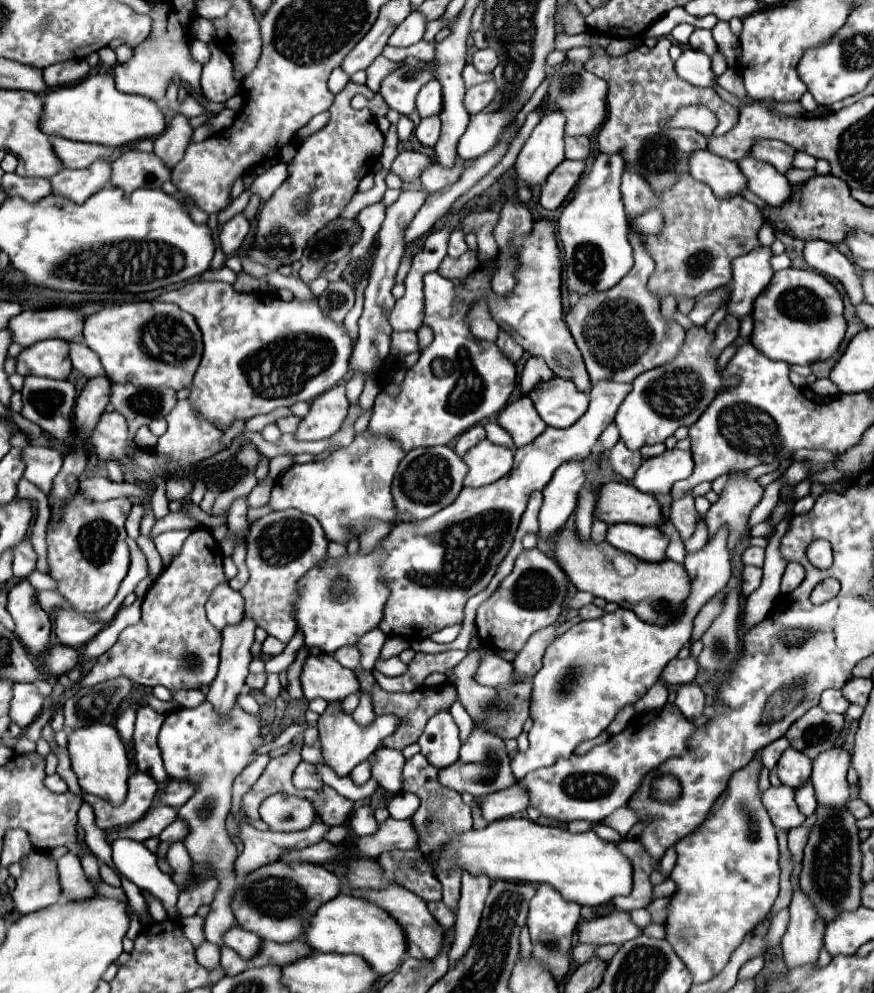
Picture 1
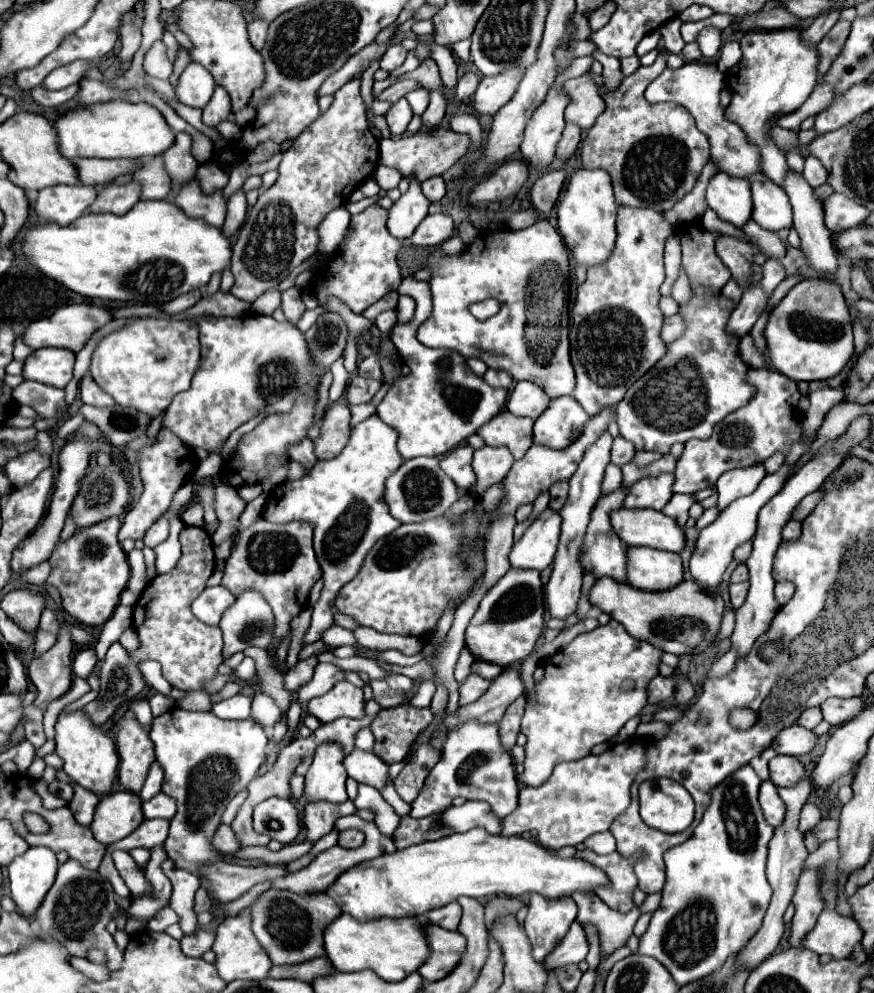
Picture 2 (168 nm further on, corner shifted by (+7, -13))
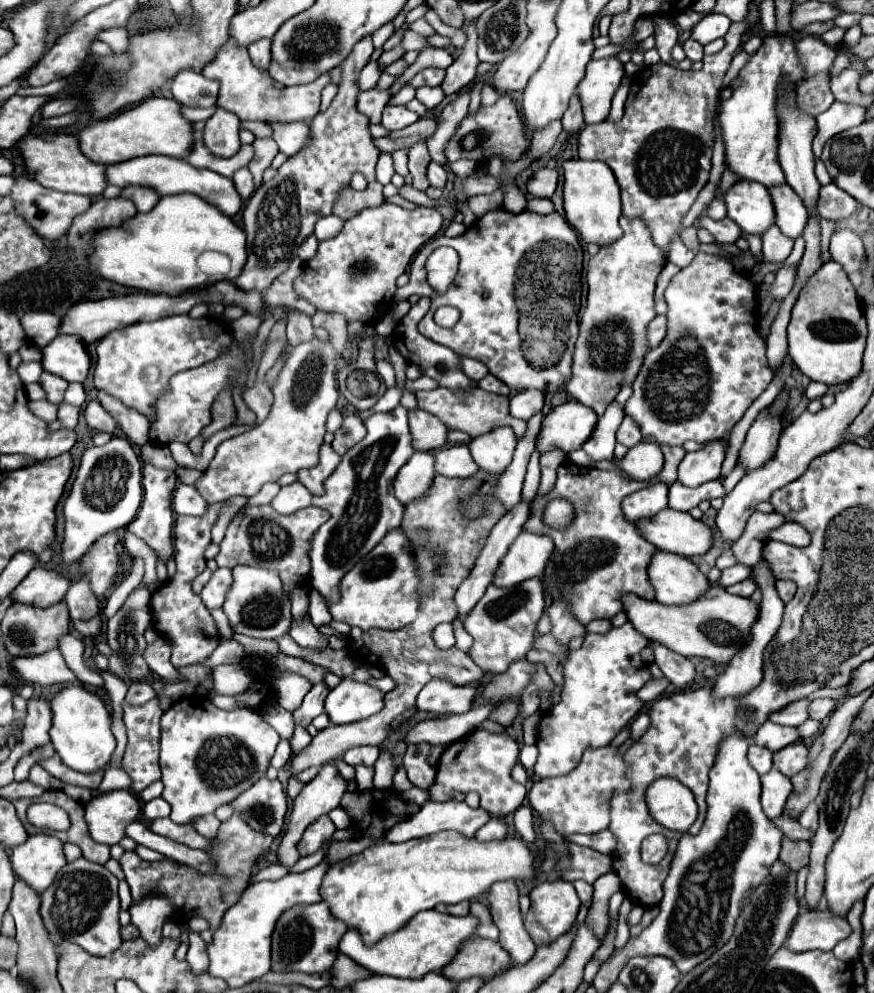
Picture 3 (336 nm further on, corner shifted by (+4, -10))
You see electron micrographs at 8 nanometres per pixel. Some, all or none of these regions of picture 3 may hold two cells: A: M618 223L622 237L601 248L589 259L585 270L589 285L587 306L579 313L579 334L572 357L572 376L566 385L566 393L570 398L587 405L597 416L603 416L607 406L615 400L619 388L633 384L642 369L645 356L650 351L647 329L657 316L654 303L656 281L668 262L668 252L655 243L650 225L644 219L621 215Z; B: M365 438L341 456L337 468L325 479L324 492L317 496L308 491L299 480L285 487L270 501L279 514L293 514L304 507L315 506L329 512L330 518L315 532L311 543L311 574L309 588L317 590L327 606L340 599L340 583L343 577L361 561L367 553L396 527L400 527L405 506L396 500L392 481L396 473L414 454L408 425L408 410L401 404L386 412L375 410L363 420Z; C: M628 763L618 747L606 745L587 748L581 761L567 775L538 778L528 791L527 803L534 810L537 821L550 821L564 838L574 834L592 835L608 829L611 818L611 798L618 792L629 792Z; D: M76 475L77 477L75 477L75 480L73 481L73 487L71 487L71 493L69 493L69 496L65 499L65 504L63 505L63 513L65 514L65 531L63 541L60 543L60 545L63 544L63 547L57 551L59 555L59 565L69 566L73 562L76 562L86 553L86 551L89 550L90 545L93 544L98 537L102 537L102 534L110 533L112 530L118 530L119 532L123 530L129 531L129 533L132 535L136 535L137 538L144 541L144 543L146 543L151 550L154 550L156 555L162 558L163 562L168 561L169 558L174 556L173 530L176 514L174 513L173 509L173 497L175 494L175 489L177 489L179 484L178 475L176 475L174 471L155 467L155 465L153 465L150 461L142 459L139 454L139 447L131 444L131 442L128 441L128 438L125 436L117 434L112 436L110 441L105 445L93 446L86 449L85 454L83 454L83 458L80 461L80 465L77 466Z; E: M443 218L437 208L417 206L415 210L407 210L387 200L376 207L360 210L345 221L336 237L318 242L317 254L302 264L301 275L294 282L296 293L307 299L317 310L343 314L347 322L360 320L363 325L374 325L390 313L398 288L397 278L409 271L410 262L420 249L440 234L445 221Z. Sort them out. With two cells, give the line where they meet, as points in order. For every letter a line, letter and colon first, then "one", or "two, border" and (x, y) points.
A: one
B: one
C: one
D: two, border (142, 459), (142, 497), (134, 517), (124, 530)
E: one

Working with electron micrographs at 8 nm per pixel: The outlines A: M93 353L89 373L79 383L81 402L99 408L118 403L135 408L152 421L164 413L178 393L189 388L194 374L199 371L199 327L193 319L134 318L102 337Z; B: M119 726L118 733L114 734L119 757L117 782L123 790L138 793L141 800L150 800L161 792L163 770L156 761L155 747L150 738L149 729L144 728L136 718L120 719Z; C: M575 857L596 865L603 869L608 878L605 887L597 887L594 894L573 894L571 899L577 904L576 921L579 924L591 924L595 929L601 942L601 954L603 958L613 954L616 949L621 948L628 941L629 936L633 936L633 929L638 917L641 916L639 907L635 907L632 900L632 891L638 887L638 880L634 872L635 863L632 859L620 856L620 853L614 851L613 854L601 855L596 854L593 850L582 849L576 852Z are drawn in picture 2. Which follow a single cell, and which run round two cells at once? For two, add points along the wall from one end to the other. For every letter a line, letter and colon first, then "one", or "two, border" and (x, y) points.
A: two, border (89, 372), (89, 375), (117, 402)
B: two, border (155, 760), (149, 766), (147, 775), (138, 793)
C: two, border (594, 894), (609, 907), (618, 911), (626, 912), (634, 907)

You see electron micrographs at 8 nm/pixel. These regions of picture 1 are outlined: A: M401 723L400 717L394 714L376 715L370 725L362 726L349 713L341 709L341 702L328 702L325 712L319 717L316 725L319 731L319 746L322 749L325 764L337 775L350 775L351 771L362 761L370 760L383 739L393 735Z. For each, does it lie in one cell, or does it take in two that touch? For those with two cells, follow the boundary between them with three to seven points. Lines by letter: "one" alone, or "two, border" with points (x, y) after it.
A: one

